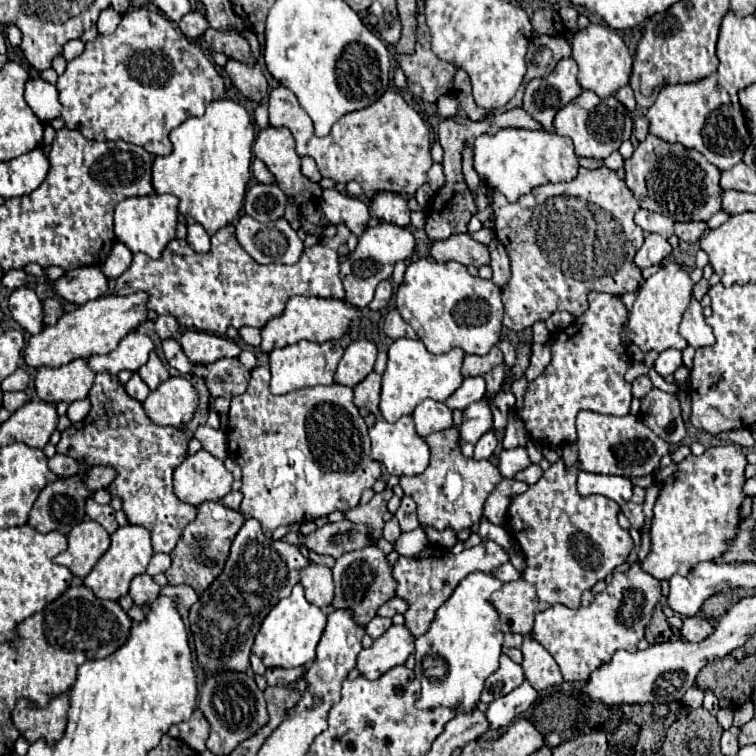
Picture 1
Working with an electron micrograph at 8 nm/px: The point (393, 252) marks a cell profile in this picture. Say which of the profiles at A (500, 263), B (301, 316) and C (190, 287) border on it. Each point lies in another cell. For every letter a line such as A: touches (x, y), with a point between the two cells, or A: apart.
A: apart
B: touches (352, 304)
C: touches (341, 281)

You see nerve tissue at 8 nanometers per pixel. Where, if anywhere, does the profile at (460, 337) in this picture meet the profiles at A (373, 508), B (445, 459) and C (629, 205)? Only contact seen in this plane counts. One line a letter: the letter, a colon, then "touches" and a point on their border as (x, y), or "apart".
A: apart
B: apart
C: touches (503, 310)

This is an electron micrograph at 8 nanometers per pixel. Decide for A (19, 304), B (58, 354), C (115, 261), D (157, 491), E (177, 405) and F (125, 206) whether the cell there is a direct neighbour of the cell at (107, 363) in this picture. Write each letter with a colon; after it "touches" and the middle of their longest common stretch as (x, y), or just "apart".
A: apart
B: touches (113, 348)
C: apart
D: touches (106, 372)
E: apart
F: apart

